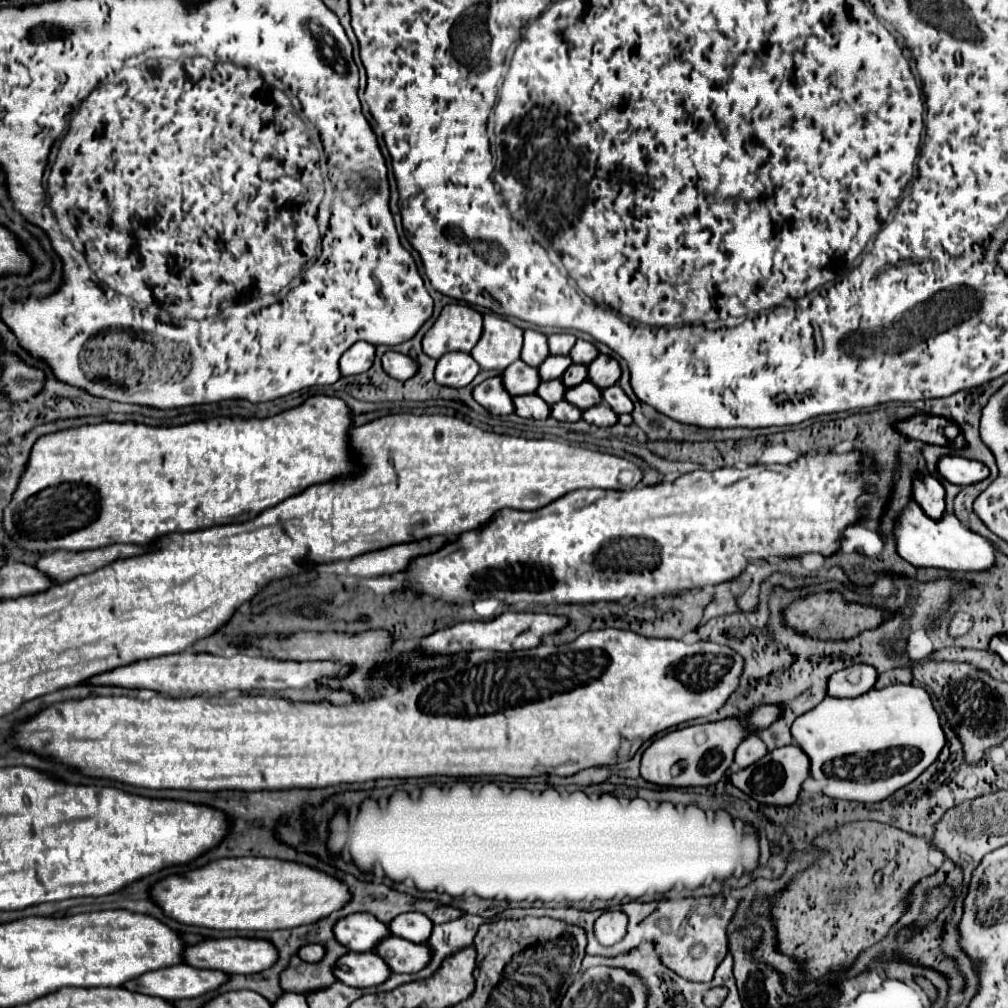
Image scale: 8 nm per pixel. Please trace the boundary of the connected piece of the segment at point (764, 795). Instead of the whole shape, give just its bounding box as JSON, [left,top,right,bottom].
[730,745,810,807]

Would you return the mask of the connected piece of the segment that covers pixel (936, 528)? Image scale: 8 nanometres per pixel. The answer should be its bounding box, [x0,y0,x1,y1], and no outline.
[896,503,996,573]

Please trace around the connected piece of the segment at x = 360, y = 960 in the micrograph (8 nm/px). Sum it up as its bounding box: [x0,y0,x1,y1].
[334,951,390,989]

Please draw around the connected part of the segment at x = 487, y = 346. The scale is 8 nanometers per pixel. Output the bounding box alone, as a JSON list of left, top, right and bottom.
[470,313,522,371]

